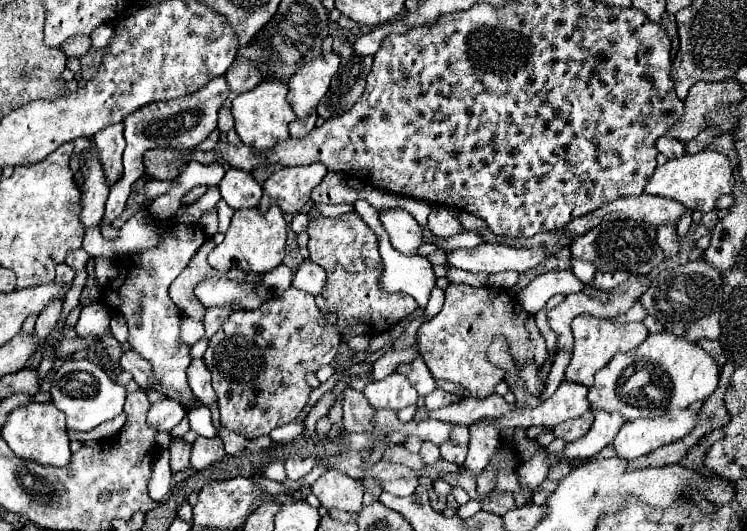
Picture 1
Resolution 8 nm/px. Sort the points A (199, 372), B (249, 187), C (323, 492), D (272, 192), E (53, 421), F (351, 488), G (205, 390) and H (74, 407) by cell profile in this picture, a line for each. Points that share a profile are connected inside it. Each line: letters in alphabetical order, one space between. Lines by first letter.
A G
B
C F
D
E
H

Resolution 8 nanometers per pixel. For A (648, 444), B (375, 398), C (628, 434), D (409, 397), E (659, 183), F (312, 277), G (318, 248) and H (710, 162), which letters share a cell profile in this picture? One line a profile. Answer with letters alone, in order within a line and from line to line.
A C
B D
E H
F
G

